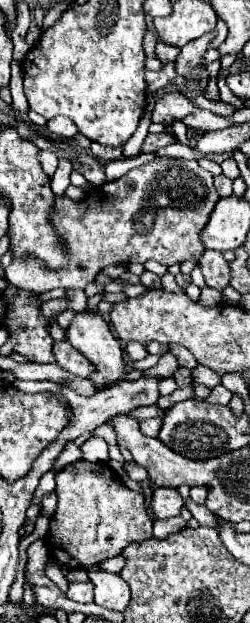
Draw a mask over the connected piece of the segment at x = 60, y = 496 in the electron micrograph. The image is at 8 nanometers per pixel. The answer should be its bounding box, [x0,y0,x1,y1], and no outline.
[47,461,151,569]

